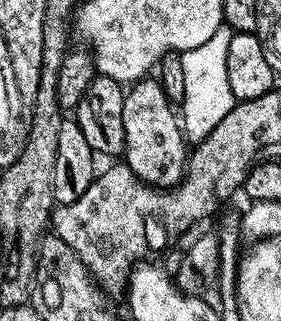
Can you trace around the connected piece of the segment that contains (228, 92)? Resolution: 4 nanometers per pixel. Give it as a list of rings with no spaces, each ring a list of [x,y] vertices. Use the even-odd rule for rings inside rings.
[[[224,25],[205,41],[205,45],[197,45],[197,49],[182,52],[185,73],[185,95],[181,104],[181,126],[186,138],[198,141],[217,129],[217,121],[229,113],[236,105],[233,89],[229,89],[229,41],[233,31]]]

